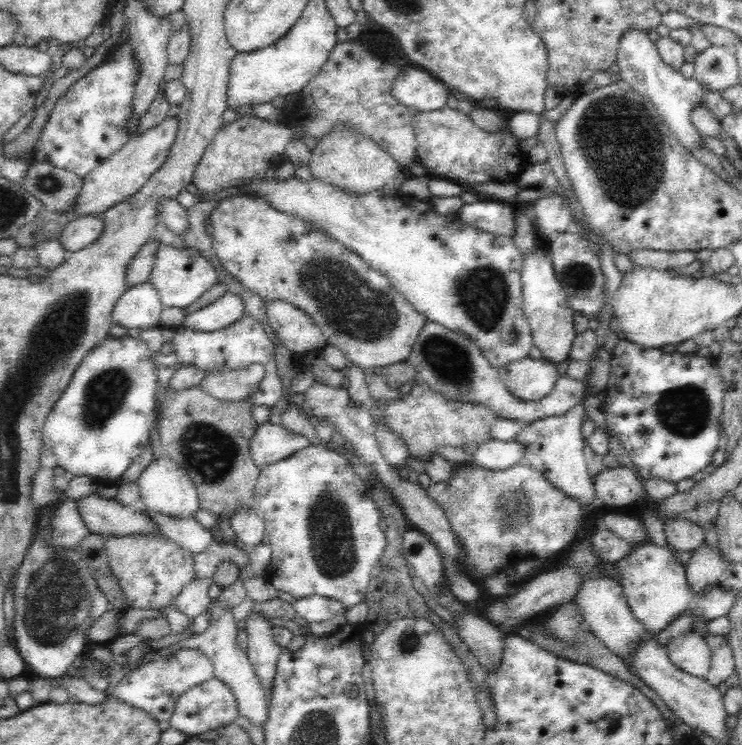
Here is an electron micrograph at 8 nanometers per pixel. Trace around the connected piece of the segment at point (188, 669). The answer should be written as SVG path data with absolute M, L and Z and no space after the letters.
M180 648L174 650L174 652L170 652L167 656L160 656L160 658L156 660L146 662L138 673L126 674L124 679L116 684L116 688L114 688L111 697L126 704L131 704L131 706L148 713L148 715L153 717L159 724L166 726L171 720L171 715L176 709L176 703L182 697L182 694L187 692L190 688L193 688L193 686L211 680L212 677L213 664L204 653L200 652L198 649Z

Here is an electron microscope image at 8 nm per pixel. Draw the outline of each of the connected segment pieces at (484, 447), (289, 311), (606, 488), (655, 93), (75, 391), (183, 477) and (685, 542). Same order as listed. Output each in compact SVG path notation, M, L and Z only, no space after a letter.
M490 439L478 443L478 448L471 455L474 465L488 470L504 470L523 462L523 447L515 440Z
M282 300L268 301L266 315L271 334L278 344L296 355L321 352L328 344L313 318L293 304Z
M629 466L605 467L595 477L595 492L604 505L614 509L621 509L646 497L644 482L640 483Z
M626 30L618 42L617 65L621 80L627 82L632 90L638 91L657 108L674 138L677 138L684 148L694 151L703 147L703 137L692 124L690 113L694 106L700 105L703 94L712 90L704 87L695 78L685 77L679 70L666 64L648 33L642 30Z
M129 335L118 339L109 337L84 356L41 430L43 446L54 453L60 468L71 472L73 476L91 476L107 482L121 478L132 460L140 456L142 448L149 442L155 420L153 408L158 398L156 388L160 384L154 373L156 367L148 346L141 339Z
M163 454L154 459L138 478L138 487L146 509L174 517L194 517L200 509L196 486L193 484L185 468Z
M668 519L664 523L667 544L676 552L693 551L705 542L705 529L686 519Z

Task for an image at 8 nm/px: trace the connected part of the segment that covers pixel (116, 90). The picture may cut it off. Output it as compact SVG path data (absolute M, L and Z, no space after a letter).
M120 40L107 53L101 64L92 68L85 76L68 87L57 100L33 148L32 159L52 163L55 167L72 171L82 178L104 159L108 159L114 152L119 151L130 138L129 114L138 76L140 76L140 69L136 65L134 47L130 41Z

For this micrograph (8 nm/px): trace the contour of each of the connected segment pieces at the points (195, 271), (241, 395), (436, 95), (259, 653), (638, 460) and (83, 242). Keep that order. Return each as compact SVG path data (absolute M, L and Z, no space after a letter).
M168 244L158 247L154 268L149 282L157 290L161 305L165 307L186 308L214 284L219 283L215 267L196 248L172 248Z
M254 363L237 369L225 368L217 373L207 373L199 384L206 393L216 398L236 402L254 394L264 375L264 366Z
M404 66L397 70L393 95L414 112L433 111L446 106L451 90L426 69Z
M251 612L245 618L247 632L247 655L254 667L262 689L269 694L274 686L278 658L284 651L273 639L271 628L263 612Z
M620 340L614 352L611 355L610 374L607 386L604 390L607 396L607 402L602 404L605 414L606 424L612 434L621 442L621 445L628 451L632 463L638 467L638 472L646 480L648 478L660 478L669 482L678 483L682 480L692 478L694 474L704 470L706 466L712 463L712 454L718 449L718 441L721 428L721 412L723 411L724 385L721 383L720 369L718 368L716 358L698 357L695 354L681 354L675 351L673 354L664 354L660 349L644 349L638 347L630 340Z
M94 215L76 217L66 224L58 240L67 252L77 252L98 240L103 229L103 218Z

